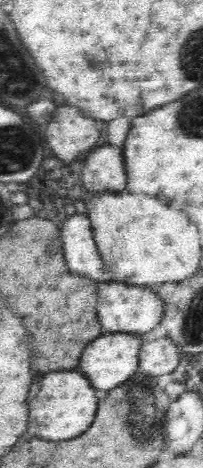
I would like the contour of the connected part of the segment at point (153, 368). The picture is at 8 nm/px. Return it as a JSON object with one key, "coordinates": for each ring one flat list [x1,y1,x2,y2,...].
{"coordinates":[[167,336,142,342,138,354,138,368,151,378,171,374,179,364,179,355,176,352,176,345]]}

